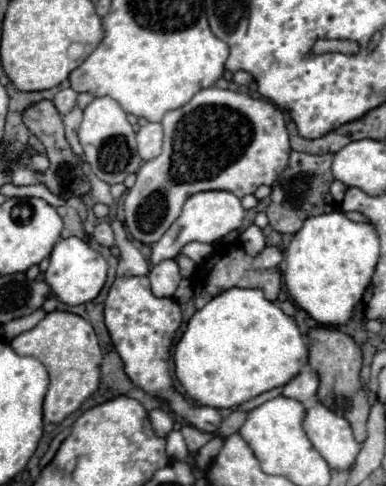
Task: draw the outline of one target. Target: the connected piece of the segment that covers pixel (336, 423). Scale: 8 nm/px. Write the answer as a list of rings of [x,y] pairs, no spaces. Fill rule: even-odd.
[[[316,402],[306,408],[304,430],[332,470],[348,470],[358,454],[358,442],[346,418]]]

